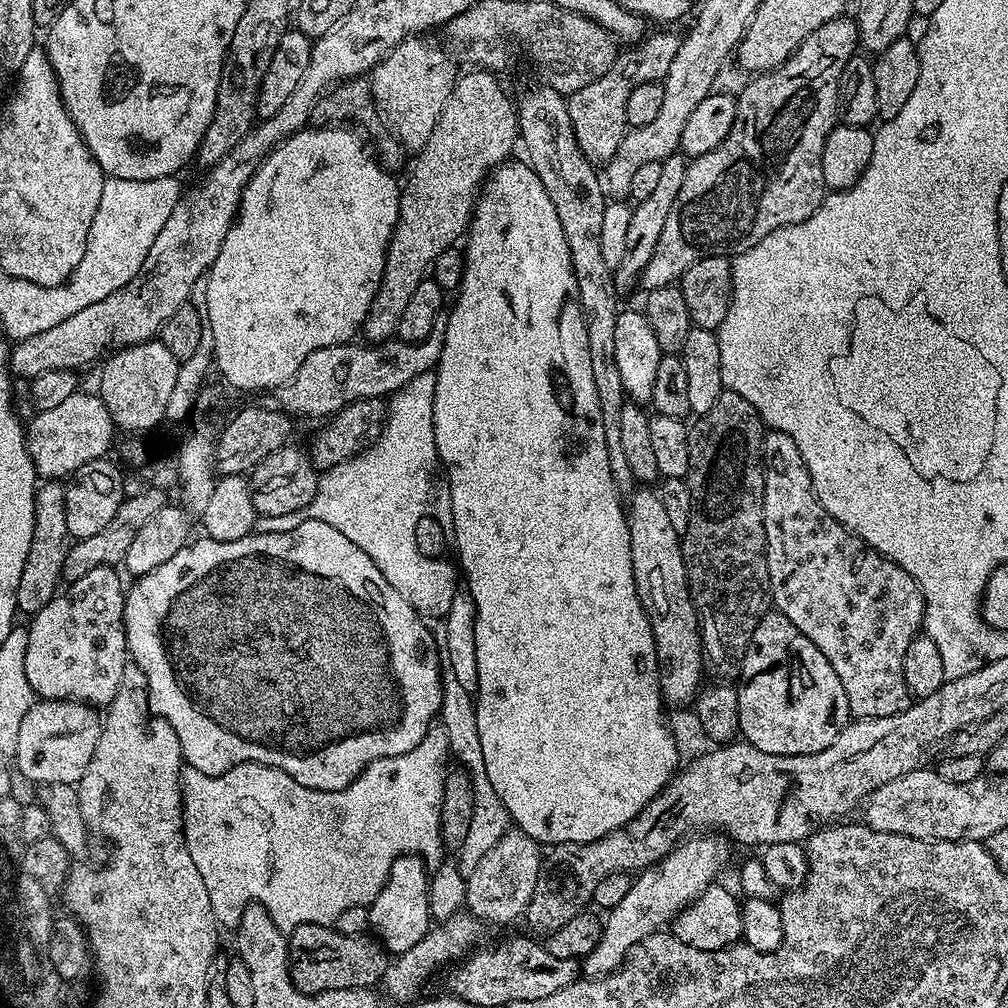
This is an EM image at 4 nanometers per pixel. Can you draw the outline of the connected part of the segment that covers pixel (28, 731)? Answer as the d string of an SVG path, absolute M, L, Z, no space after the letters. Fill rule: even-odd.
M37 699L26 718L22 718L22 726L18 730L15 771L33 780L36 786L54 782L79 785L98 746L102 716L96 712L99 711L93 705L81 704L78 700Z

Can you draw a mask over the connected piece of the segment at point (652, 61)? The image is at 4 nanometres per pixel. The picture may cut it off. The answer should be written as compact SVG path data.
M656 32L647 37L635 50L617 55L612 69L602 78L594 78L590 86L582 86L582 90L571 93L567 97L570 110L570 122L574 126L574 134L578 146L586 159L593 165L604 166L614 158L618 146L622 142L628 119L626 118L626 102L630 94L639 84L655 84L663 81L670 70L670 62L674 62L674 54L678 54L681 37L672 32Z

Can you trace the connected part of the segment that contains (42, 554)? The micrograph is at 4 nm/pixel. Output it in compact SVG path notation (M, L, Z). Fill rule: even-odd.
M44 482L36 489L36 509L34 510L34 538L30 538L30 554L26 554L26 566L22 566L22 578L18 578L16 607L21 613L34 614L42 610L58 595L59 584L62 584L60 571L66 562L70 537L66 530L66 494L65 485L60 482Z

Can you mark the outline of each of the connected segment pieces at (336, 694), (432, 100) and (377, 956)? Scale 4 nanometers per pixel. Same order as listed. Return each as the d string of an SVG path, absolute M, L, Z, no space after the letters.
M304 518L301 519L298 526L294 526L294 530L267 531L257 531L251 536L243 536L242 539L234 542L218 542L207 538L193 539L182 550L178 550L178 554L174 554L174 558L170 558L170 562L162 562L162 566L158 566L158 570L150 570L150 574L133 579L124 598L124 633L128 639L128 655L135 663L139 664L140 669L146 674L148 707L152 709L155 715L170 722L170 726L174 726L174 734L178 734L178 742L180 743L180 755L187 767L202 770L202 774L217 776L239 764L265 764L290 774L290 778L294 778L294 782L302 782L302 786L307 788L342 790L346 786L350 786L350 782L358 779L366 770L366 766L370 766L370 762L374 762L378 758L406 754L406 750L414 750L414 746L418 746L418 742L422 742L422 738L427 734L428 727L439 717L440 703L443 700L443 682L441 680L441 653L438 651L438 640L437 637L436 640L432 637L431 630L424 625L427 624L425 617L416 612L414 606L410 606L410 602L406 602L406 598L402 598L402 594L398 594L398 590L394 590L394 586L390 586L390 582L386 582L386 578L382 578L382 570L378 570L378 566L374 566L370 554L358 550L358 546L354 546L354 542L350 542L350 538L346 538L346 534L334 530L334 526L330 526L326 522Z
M424 38L403 40L370 73L372 97L376 99L381 117L412 154L424 148L430 134L434 134L438 114L442 114L442 106L446 106L446 98L450 98L458 79L457 61L441 48L427 44Z
M303 924L292 929L288 936L292 981L303 992L372 988L383 981L389 963L390 956L384 945L368 934L347 936L326 924Z

